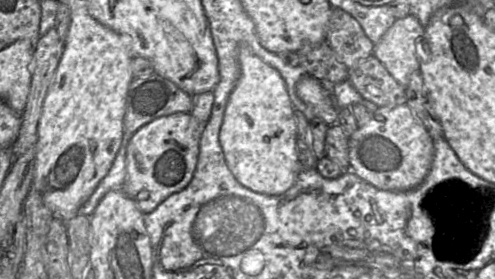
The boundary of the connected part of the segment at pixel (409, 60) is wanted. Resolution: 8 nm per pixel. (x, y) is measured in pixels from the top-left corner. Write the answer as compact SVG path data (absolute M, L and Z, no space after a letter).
M409 14L396 19L374 45L375 57L403 87L408 85L411 74L420 68L417 43L423 38L424 32L425 27L419 19Z

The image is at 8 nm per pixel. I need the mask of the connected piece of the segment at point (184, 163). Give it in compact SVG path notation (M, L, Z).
M177 112L143 125L131 136L126 153L126 178L121 191L134 201L143 214L152 212L167 197L190 183L198 162L203 127L191 113Z

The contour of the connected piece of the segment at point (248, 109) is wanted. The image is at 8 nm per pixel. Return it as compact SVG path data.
M247 45L240 46L238 60L240 77L228 99L219 132L225 162L247 189L280 195L293 186L302 169L297 155L295 109L276 69L263 62Z

